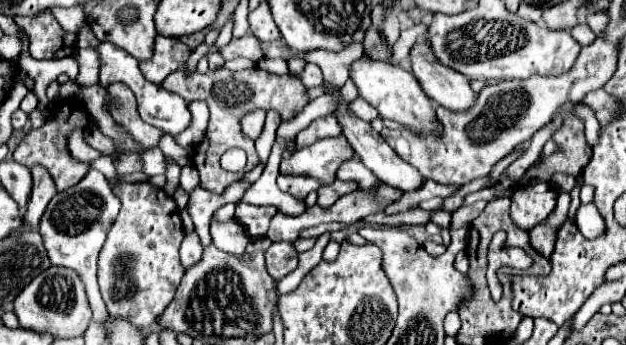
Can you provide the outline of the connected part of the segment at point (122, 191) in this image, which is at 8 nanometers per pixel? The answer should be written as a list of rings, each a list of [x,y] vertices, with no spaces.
[[[121,183],[113,187],[113,193],[121,201],[121,211],[115,223],[111,225],[107,233],[107,241],[99,253],[97,279],[99,279],[101,295],[113,319],[129,321],[135,329],[149,329],[157,325],[157,319],[173,299],[173,293],[177,291],[177,285],[181,283],[181,277],[185,273],[185,269],[179,263],[179,245],[185,237],[183,223],[179,217],[179,209],[171,201],[171,197],[163,189],[153,187],[151,183],[135,183],[135,185]]]

